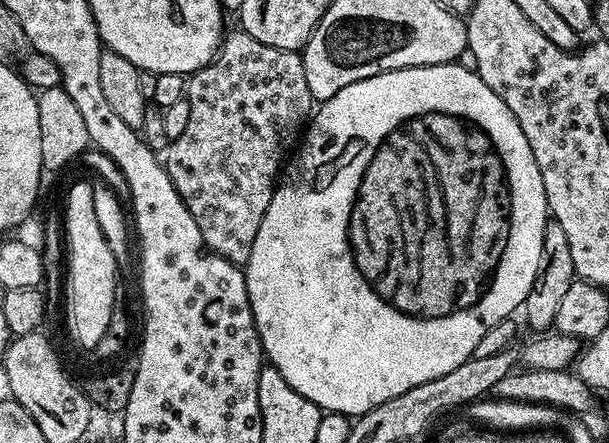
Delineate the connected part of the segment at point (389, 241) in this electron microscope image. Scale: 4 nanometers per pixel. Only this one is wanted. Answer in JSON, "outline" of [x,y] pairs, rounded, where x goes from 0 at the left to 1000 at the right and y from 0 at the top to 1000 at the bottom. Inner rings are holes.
{"outline":[[[754,142],[690,147],[680,156],[650,156],[640,165],[624,165],[563,196],[563,205],[557,205],[544,223],[525,230],[524,244],[512,257],[484,343],[466,375],[465,406],[450,424],[438,485],[432,485],[432,503],[425,503],[425,530],[419,530],[419,549],[412,549],[412,585],[399,600],[406,666],[419,738],[425,747],[433,813],[452,826],[458,847],[465,847],[465,856],[471,856],[471,865],[478,865],[478,874],[484,874],[484,883],[498,892],[498,901],[511,901],[511,910],[517,910],[530,928],[565,932],[575,946],[585,946],[594,932],[609,928],[609,919],[622,919],[622,910],[635,910],[635,901],[649,901],[649,892],[662,892],[662,883],[675,883],[675,874],[688,874],[688,865],[701,865],[708,856],[721,856],[721,847],[747,837],[747,828],[777,806],[780,783],[787,783],[787,765],[793,765],[793,756],[800,756],[800,747],[806,747],[813,729],[837,722],[844,713],[842,704],[847,698],[851,704],[860,691],[865,657],[872,657],[882,614],[892,596],[892,530],[901,488],[901,460],[892,431],[892,395],[885,395],[885,368],[878,368],[878,350],[872,350],[872,323],[865,323],[865,305],[859,305],[859,287],[852,287],[846,260],[839,260],[833,233],[826,233],[826,223],[819,223],[819,214],[813,214],[813,205],[806,205],[800,187],[793,187],[783,163],[767,160]]]}

